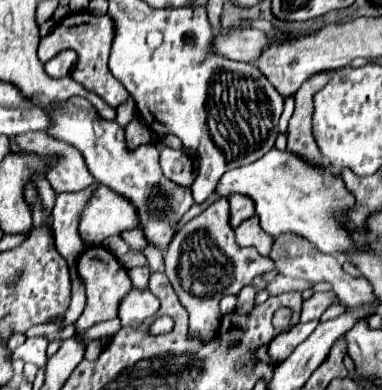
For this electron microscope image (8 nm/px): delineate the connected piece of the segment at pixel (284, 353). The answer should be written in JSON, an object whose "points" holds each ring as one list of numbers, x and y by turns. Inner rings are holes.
{"points":[[320,319,297,324,291,331,280,334,269,345,268,353,274,359,285,360,316,329]]}

